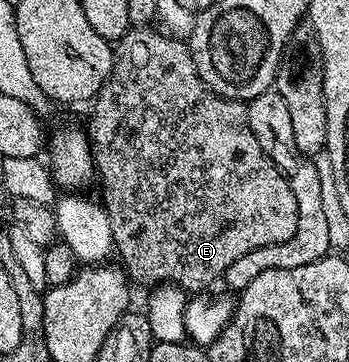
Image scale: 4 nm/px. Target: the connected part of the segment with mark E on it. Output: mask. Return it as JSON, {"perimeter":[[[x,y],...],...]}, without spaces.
{"perimeter":[[[147,26],[144,28],[131,27],[129,31],[122,36],[122,39],[117,41],[115,47],[115,57],[112,74],[105,80],[104,86],[98,91],[97,95],[92,101],[92,118],[90,120],[90,128],[88,127],[88,135],[92,145],[92,151],[94,154],[94,169],[96,171],[97,183],[102,183],[102,197],[100,197],[101,203],[104,205],[107,216],[111,220],[112,234],[114,235],[114,247],[116,249],[116,256],[120,261],[121,267],[124,269],[127,277],[131,281],[134,280],[138,284],[150,284],[149,286],[157,286],[160,284],[172,284],[176,288],[181,288],[190,294],[198,294],[206,288],[209,284],[214,284],[225,277],[228,266],[232,266],[232,262],[236,262],[236,258],[244,258],[244,254],[248,254],[252,250],[260,250],[264,246],[272,246],[273,244],[283,244],[288,242],[288,238],[292,238],[296,234],[298,229],[298,207],[296,206],[296,194],[292,190],[292,186],[286,181],[286,175],[282,173],[275,164],[268,158],[268,154],[264,154],[264,150],[260,146],[260,142],[256,142],[256,134],[252,134],[252,126],[248,122],[248,107],[243,101],[229,100],[223,96],[218,96],[214,93],[209,86],[207,86],[200,74],[196,70],[196,64],[190,53],[190,45],[185,39],[175,38],[173,35],[167,34],[165,31],[157,30],[153,32],[153,27]]]}

